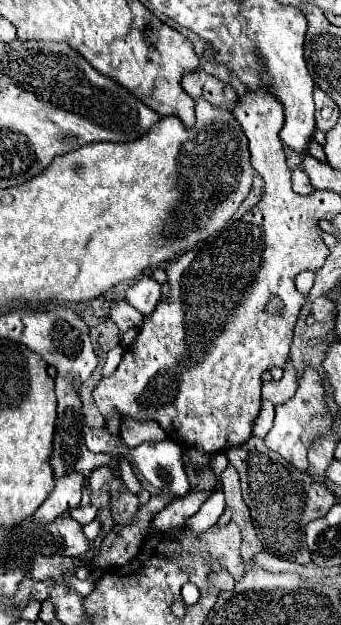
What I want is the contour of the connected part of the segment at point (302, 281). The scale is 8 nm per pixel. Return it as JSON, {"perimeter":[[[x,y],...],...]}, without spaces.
{"perimeter":[[[307,270],[307,272],[301,272],[297,278],[295,278],[295,284],[297,284],[297,290],[303,294],[303,296],[307,296],[309,294],[309,290],[313,288],[313,282],[315,282],[315,272],[311,272],[311,270]]]}

